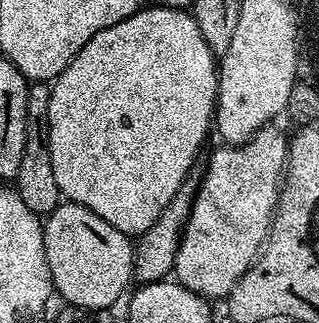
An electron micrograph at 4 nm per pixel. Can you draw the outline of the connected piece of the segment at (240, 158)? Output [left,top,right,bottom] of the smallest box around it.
[173,124,289,299]

